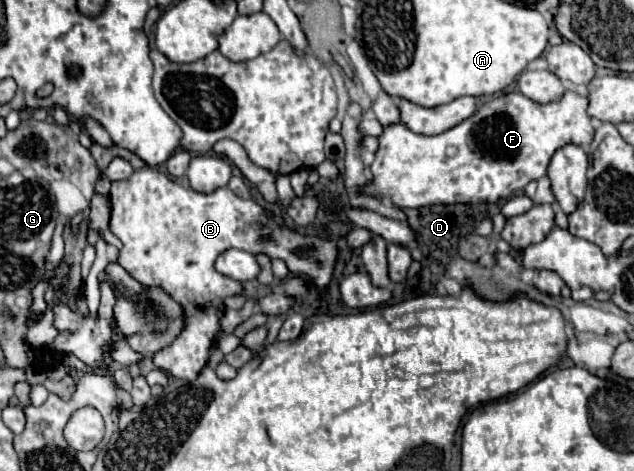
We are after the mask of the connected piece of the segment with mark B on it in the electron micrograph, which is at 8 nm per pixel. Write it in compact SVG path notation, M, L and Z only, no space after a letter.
M145 166L144 169L134 171L130 179L124 181L112 181L110 189L110 231L120 237L124 247L120 249L118 263L142 285L150 287L162 287L168 291L186 311L186 327L180 333L180 337L166 349L158 351L154 355L154 365L178 379L194 381L202 367L206 365L208 351L212 345L214 335L220 331L220 317L222 317L222 299L228 295L243 294L242 284L233 279L228 279L214 271L216 257L226 249L244 249L257 255L264 253L271 259L282 259L292 275L306 277L310 285L316 287L320 295L328 289L336 259L338 259L338 247L332 239L322 239L318 235L300 235L298 231L290 229L282 217L266 211L262 205L258 205L254 199L240 199L236 193L232 193L228 187L222 187L214 193L196 193L190 187L184 187L182 183L157 168Z

